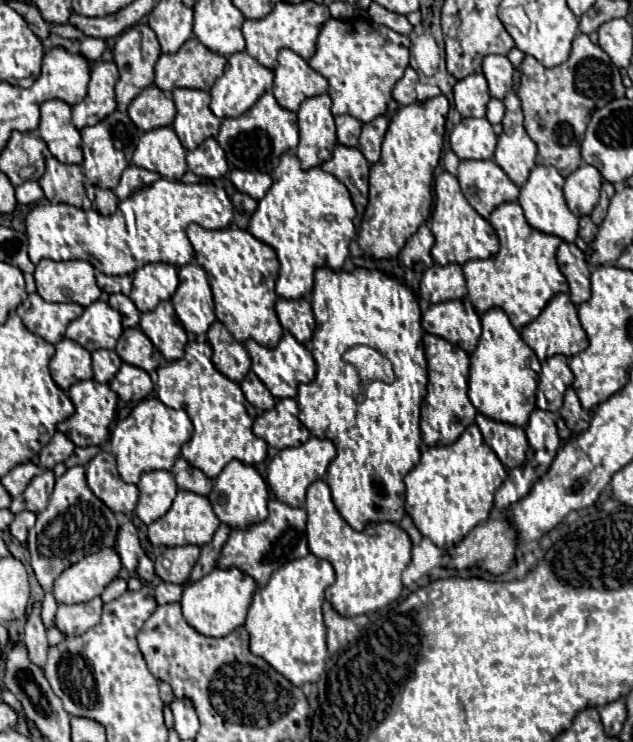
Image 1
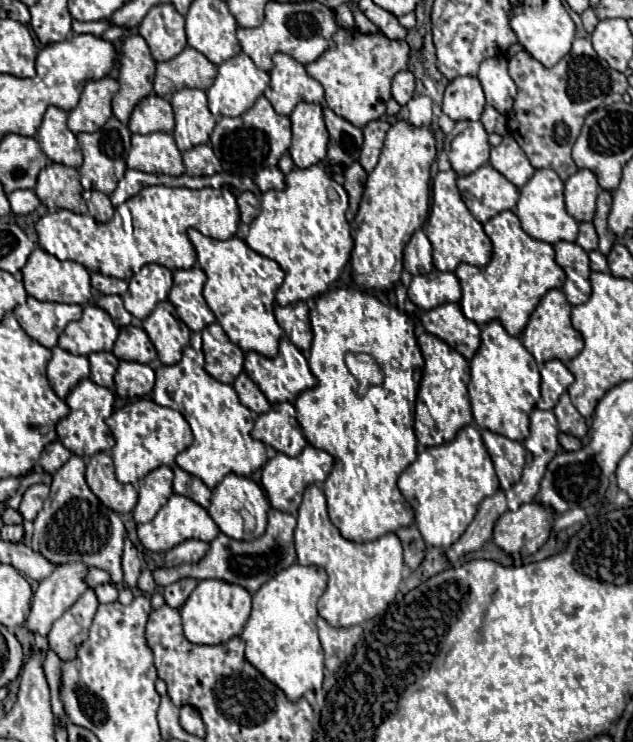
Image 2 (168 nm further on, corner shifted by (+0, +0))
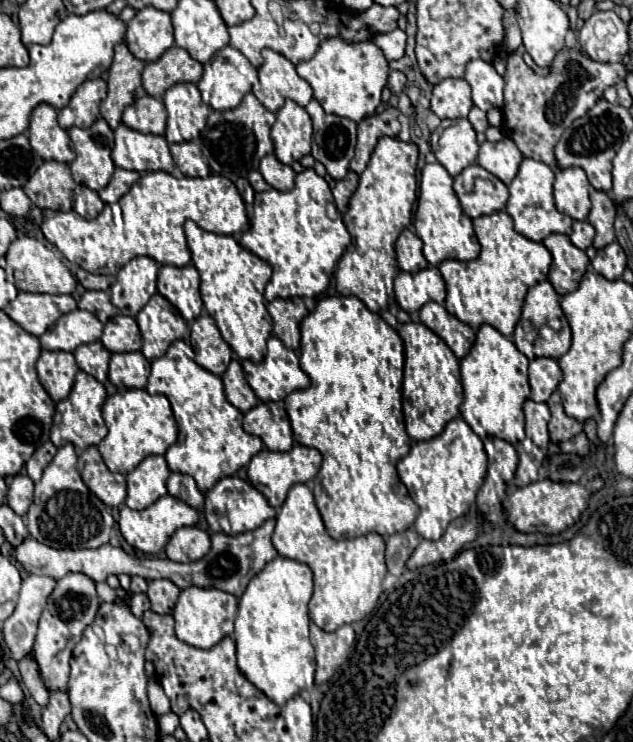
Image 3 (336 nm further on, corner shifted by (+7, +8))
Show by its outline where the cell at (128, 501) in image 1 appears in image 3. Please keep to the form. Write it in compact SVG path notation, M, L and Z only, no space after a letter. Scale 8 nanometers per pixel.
M89 446L79 456L79 474L83 482L97 494L107 506L121 506L127 496L127 482L123 474L113 474L105 466L97 446Z

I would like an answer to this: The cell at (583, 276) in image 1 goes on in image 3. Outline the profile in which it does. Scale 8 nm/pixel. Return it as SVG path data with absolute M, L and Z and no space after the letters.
M551 234L549 238L543 240L543 244L553 256L551 270L549 270L549 282L553 284L555 292L565 296L577 290L587 270L587 264L589 264L587 254L579 250L577 246L573 246L569 236L565 234Z

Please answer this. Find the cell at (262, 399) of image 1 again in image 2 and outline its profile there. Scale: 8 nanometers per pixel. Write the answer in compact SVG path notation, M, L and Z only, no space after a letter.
M242 372L242 374L236 378L234 390L238 392L240 402L242 402L246 408L250 408L252 412L256 412L256 414L264 414L264 412L268 412L268 410L272 408L270 402L268 402L268 400L264 398L264 394L260 392L260 388L248 378L246 372Z

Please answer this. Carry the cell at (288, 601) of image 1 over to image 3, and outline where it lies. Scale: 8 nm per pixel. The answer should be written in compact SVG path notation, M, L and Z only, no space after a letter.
M277 556L249 582L245 594L239 598L239 612L235 618L233 640L237 644L237 666L239 670L263 690L275 704L285 704L289 698L300 695L309 702L313 717L316 718L325 693L317 689L315 682L315 650L309 640L309 614L307 604L313 594L313 572L307 564Z

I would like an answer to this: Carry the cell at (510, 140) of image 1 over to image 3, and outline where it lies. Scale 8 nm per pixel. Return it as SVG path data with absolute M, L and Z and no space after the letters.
M503 138L499 142L483 142L479 148L477 164L483 166L487 172L495 174L507 186L515 178L521 162L523 154L511 138Z

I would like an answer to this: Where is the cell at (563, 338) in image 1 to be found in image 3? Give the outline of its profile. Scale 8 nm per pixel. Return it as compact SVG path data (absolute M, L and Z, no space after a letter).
M547 280L537 282L535 286L529 288L529 292L525 296L521 320L519 320L519 324L515 326L515 332L513 332L513 342L529 360L539 358L539 356L549 356L549 358L557 360L569 350L571 328L569 328L569 322L567 322L567 318L561 310L559 294L555 292L555 288Z

